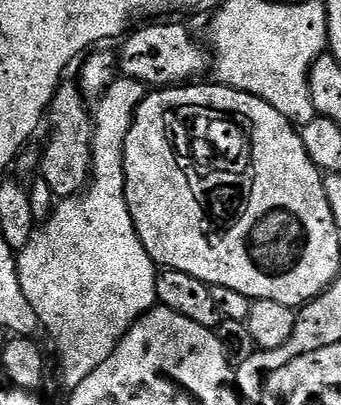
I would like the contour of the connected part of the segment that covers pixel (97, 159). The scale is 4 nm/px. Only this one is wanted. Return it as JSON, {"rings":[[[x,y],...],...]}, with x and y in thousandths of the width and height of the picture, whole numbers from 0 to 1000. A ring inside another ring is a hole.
{"rings":[[[343,190],[314,217],[305,230],[290,235],[293,252],[276,262],[276,309],[270,314],[270,425],[264,447],[243,469],[217,489],[194,489],[161,501],[158,516],[141,538],[126,541],[109,556],[106,570],[94,578],[88,602],[76,602],[76,612],[56,620],[53,654],[59,672],[59,709],[85,743],[88,758],[109,773],[114,802],[152,832],[152,844],[164,852],[164,874],[176,881],[176,933],[191,943],[199,958],[240,948],[240,938],[252,938],[252,928],[264,928],[264,919],[276,919],[276,909],[287,909],[287,899],[299,899],[299,889],[311,889],[311,879],[323,879],[334,869],[334,859],[346,859],[346,849],[370,830],[370,820],[399,798],[402,790],[431,775],[437,765],[460,753],[457,741],[457,681],[463,659],[446,644],[446,635],[428,622],[428,612],[416,602],[416,593],[405,583],[405,573],[387,551],[381,533],[381,514],[364,491],[364,358],[370,356],[370,336],[387,314],[387,299],[399,284],[399,269],[411,264],[411,252],[440,230],[437,215],[422,205],[370,193]]]}

